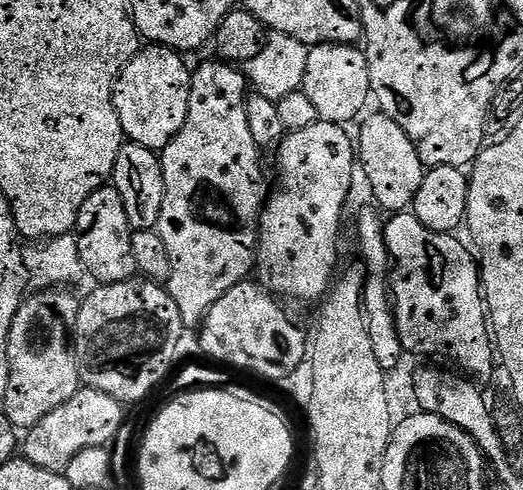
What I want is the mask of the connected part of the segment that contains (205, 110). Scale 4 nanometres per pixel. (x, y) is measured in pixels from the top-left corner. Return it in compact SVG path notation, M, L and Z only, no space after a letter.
M214 61L197 66L191 73L189 93L189 117L185 125L165 145L161 152L163 176L165 177L165 201L161 205L158 232L169 252L171 275L166 289L181 309L184 328L202 328L203 319L233 289L252 274L257 263L259 221L267 202L269 187L263 184L263 163L259 160L261 149L253 141L253 129L249 129L247 100L249 84L247 76L238 66L226 61Z

